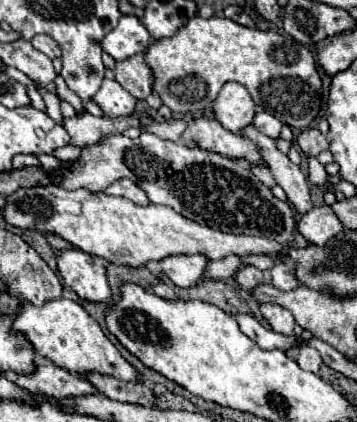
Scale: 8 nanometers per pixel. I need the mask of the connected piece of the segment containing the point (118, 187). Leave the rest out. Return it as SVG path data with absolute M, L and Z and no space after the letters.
M119 179L119 181L113 183L111 187L107 187L105 193L107 193L107 195L125 197L125 199L137 203L137 205L147 205L147 203L149 203L145 191L143 191L141 187L137 187L137 185L135 185L133 181L129 181L129 179Z

